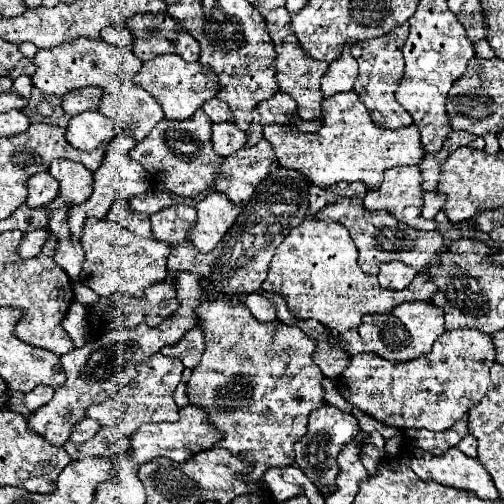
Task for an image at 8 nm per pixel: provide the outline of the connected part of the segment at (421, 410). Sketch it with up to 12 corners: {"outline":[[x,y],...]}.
{"outline":[[484,332],[392,364],[356,354],[336,386],[384,426],[442,432],[488,392]]}

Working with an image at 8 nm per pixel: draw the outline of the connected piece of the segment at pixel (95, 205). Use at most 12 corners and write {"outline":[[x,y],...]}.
{"outline":[[118,134],[94,172],[94,192],[68,214],[70,240],[86,218],[102,220],[112,202],[152,186],[128,154],[130,134]]}

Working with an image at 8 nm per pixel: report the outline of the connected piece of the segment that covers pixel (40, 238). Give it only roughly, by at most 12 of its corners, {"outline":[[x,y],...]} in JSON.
{"outline":[[46,230],[28,232],[18,254],[32,258],[46,242]]}

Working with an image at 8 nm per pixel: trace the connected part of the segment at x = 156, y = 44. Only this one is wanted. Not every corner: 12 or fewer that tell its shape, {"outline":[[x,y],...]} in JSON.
{"outline":[[168,12],[134,14],[126,26],[142,62],[168,52],[188,62],[198,42]]}

